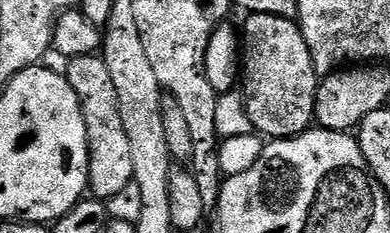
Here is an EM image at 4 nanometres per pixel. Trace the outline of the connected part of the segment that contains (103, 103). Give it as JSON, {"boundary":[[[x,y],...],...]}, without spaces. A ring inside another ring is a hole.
{"boundary":[[[99,54],[69,58],[66,65],[68,83],[78,95],[88,130],[88,185],[96,199],[107,201],[126,189],[134,177],[130,137],[126,137],[126,128],[122,126],[118,92],[114,89],[114,80],[110,78],[110,69],[106,69],[106,61]]]}

